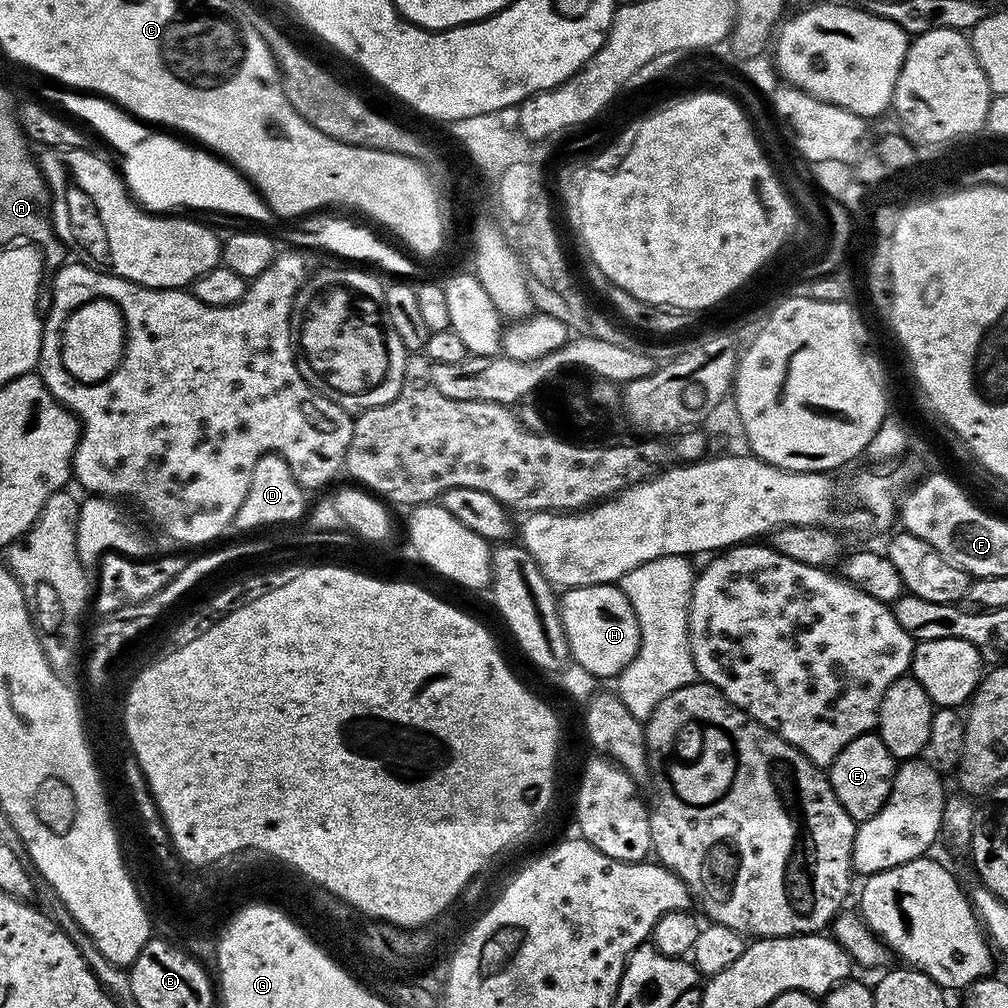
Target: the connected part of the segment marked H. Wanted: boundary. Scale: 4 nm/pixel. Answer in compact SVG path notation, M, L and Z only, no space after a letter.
M595 584L594 586L567 589L559 597L559 602L560 621L568 639L571 659L585 667L595 678L619 676L625 666L634 659L640 644L638 618L635 617L635 612L630 602L627 601L626 594L616 584Z

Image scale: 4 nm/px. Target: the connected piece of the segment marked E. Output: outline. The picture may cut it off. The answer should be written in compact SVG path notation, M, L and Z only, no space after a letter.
M871 731L854 738L854 742L850 742L850 746L846 746L842 754L834 758L826 775L846 814L850 814L852 820L859 822L878 814L890 794L892 773L897 767L897 761L890 754L890 750L886 750L882 738L875 731Z

